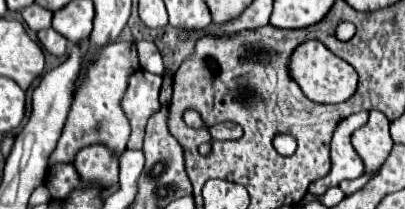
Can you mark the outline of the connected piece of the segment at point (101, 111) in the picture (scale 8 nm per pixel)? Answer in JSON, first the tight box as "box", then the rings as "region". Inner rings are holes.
{"box":[50,41,140,163],"region":[[[118,41],[100,51],[96,63],[88,67],[88,75],[84,83],[74,93],[62,137],[50,157],[50,163],[56,163],[56,161],[72,163],[76,153],[82,147],[88,147],[94,143],[106,143],[114,151],[126,149],[130,127],[120,107],[120,99],[124,97],[124,91],[128,89],[128,75],[132,75],[132,71],[136,69],[140,69],[140,61],[138,61],[138,49],[134,41]]]}

